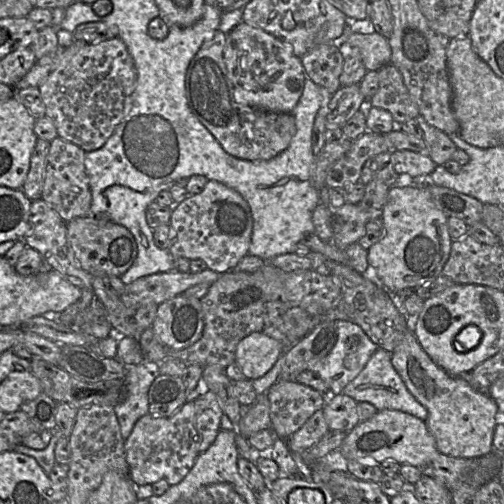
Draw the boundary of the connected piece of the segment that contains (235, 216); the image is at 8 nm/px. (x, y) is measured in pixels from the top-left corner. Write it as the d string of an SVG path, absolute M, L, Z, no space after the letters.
M208 180L203 190L188 195L172 208L169 225L173 239L168 251L175 259L201 259L207 268L218 273L236 269L237 263L248 253L253 230L249 204L236 190L214 180Z

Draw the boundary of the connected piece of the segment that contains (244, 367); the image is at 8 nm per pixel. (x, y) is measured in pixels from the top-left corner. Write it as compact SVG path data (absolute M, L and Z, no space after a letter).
M254 332L244 337L237 345L235 362L244 376L255 380L264 376L285 353L285 348L278 340Z

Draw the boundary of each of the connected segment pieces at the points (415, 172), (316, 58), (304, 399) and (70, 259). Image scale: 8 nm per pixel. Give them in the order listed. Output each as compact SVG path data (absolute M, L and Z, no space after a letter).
M410 150L391 151L391 162L399 176L413 180L427 180L437 166L429 155Z
M339 42L322 43L313 47L301 58L307 77L331 94L340 86L343 55Z
M279 379L268 389L267 397L272 429L281 439L289 439L326 404L324 394L296 380Z
M43 199L31 201L29 213L29 230L23 238L27 247L38 251L44 263L56 270L63 278L80 289L92 288L93 276L77 263L74 253L67 241L67 228L60 216Z

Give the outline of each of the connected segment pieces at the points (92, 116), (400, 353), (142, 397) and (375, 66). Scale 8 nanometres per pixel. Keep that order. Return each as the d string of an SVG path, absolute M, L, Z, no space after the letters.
M119 37L98 43L73 39L68 47L59 52L58 63L39 85L39 90L45 104L45 115L53 121L58 136L90 152L101 148L130 112L136 80L133 58Z
M411 323L406 336L391 352L391 362L409 392L427 409L425 423L440 453L478 457L493 451L495 416L497 411L501 412L496 402L487 393L475 389L469 379L450 375L440 368L422 349L411 330Z
M147 359L127 368L127 397L113 407L124 439L128 438L137 420L149 413L149 388L159 374L159 363Z
M348 23L339 42L359 48L362 62L367 71L379 70L390 63L391 48L388 39L377 32L362 34L352 31Z

